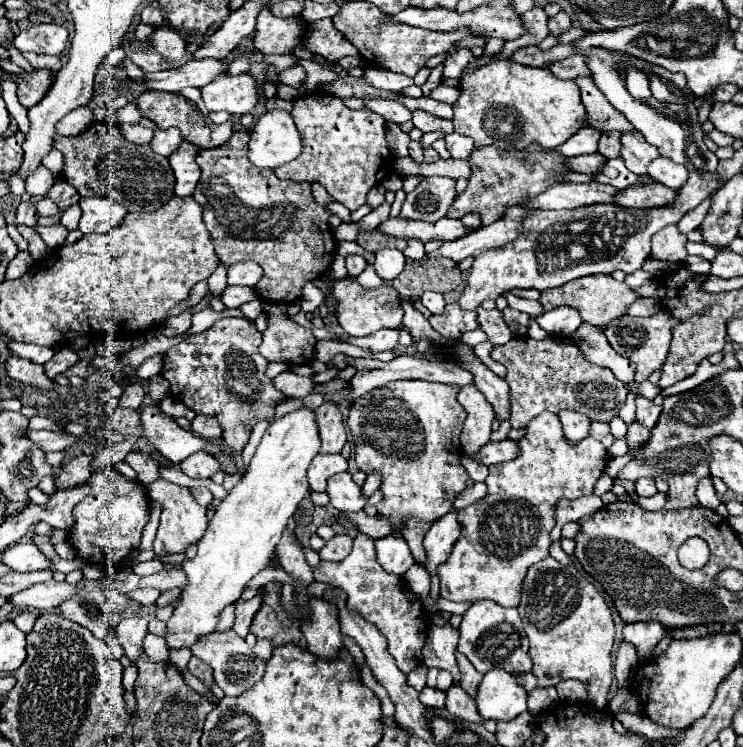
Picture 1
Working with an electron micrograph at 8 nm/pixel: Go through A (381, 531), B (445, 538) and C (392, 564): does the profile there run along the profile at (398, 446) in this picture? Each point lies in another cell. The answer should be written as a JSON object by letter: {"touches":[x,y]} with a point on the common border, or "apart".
{"A":{"touches":[387,520]},"B":{"touches":[428,532]},"C":{"touches":[407,545]}}

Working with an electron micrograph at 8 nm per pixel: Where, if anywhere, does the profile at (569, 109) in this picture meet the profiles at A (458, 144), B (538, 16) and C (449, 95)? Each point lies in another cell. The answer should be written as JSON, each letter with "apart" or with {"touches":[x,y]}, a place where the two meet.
{"A":{"touches":[467,136]},"B":{"touches":[499,60]},"C":{"touches":[457,97]}}

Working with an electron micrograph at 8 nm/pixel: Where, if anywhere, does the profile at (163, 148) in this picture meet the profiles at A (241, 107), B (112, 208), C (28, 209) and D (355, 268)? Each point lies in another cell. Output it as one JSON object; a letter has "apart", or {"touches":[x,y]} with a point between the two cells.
{"A":"apart","B":"apart","C":"apart","D":"apart"}

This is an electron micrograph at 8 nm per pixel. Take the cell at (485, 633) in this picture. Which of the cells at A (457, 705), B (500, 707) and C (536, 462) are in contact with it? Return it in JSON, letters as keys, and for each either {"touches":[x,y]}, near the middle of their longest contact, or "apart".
{"A":"apart","B":{"touches":[499,668]},"C":{"touches":[494,602]}}

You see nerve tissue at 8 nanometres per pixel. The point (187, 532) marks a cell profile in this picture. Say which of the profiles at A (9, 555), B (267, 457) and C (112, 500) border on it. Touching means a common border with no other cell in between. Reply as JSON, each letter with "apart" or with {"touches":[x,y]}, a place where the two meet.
{"A":"apart","B":{"touches":[203,533]},"C":{"touches":[146,493]}}

